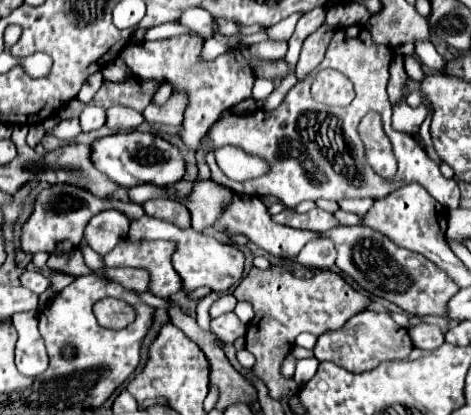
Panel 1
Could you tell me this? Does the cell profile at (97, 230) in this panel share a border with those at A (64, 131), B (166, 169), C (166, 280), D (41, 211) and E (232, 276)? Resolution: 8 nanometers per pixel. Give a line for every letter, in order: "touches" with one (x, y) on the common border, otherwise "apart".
A: apart
B: apart
C: touches (114, 247)
D: touches (102, 211)
E: touches (128, 229)

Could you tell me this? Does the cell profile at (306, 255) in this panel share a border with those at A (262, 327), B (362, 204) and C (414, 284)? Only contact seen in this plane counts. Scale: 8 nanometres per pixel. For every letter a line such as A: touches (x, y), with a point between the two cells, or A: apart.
A: touches (320, 268)
B: apart
C: touches (334, 246)

